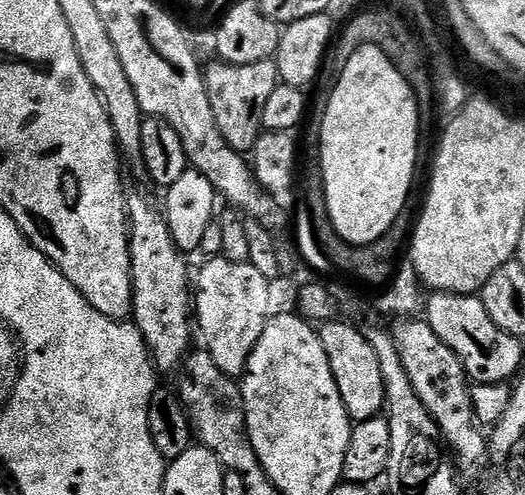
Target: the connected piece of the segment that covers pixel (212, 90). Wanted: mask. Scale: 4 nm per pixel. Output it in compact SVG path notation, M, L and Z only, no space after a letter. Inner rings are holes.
M215 60L211 67L206 67L205 81L209 104L213 108L213 116L217 120L217 128L221 128L221 136L229 140L229 144L240 152L254 151L255 141L263 130L263 113L273 88L280 85L279 69L274 61L254 62L235 66L232 62Z

